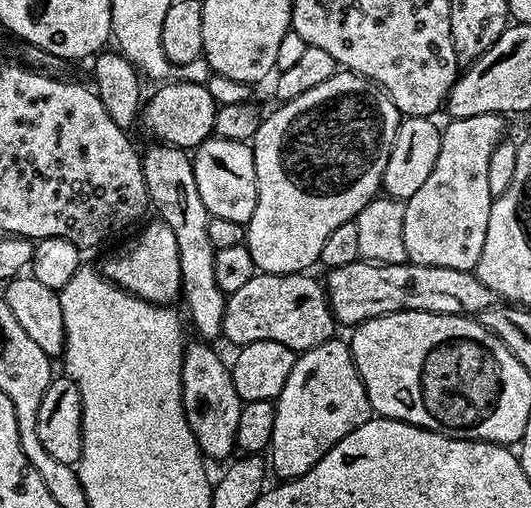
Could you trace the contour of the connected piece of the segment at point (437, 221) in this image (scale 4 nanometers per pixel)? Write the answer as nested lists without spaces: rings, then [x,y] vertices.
[[[479,114],[465,118],[451,119],[440,131],[438,161],[430,172],[430,177],[423,182],[422,188],[414,192],[404,202],[404,223],[402,236],[406,240],[408,261],[416,266],[433,266],[434,268],[458,268],[475,271],[482,256],[482,244],[486,244],[486,224],[490,224],[490,208],[494,197],[489,189],[487,169],[490,156],[505,137],[505,119],[499,114]]]

